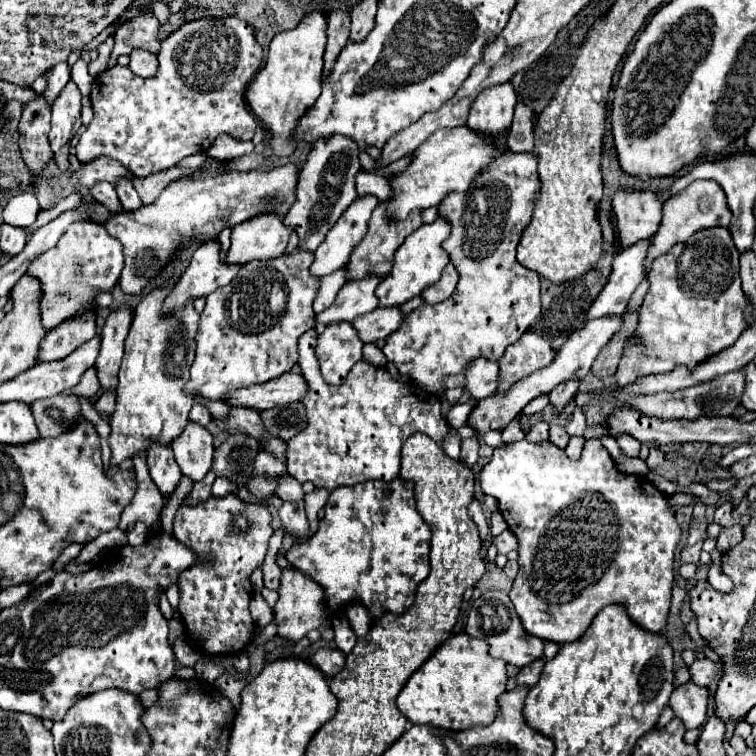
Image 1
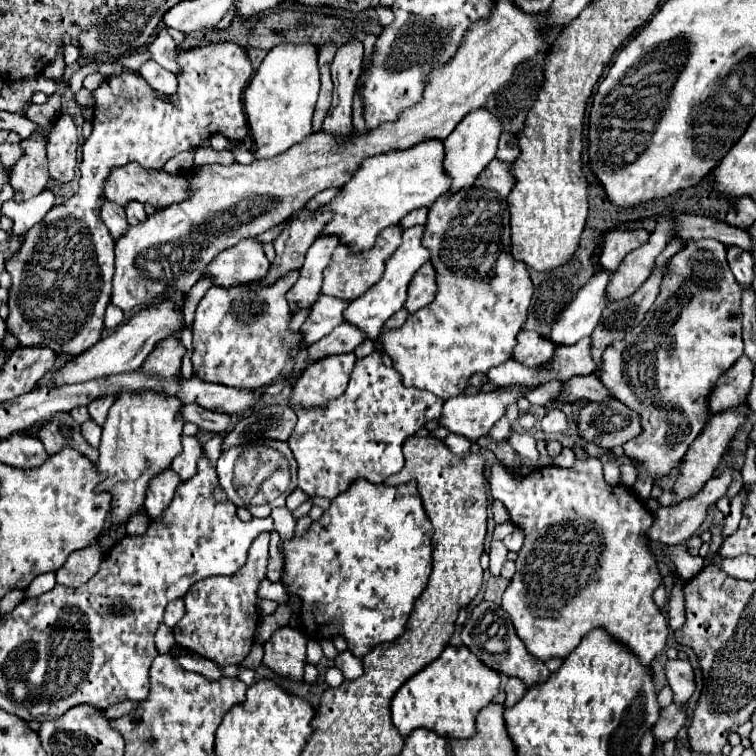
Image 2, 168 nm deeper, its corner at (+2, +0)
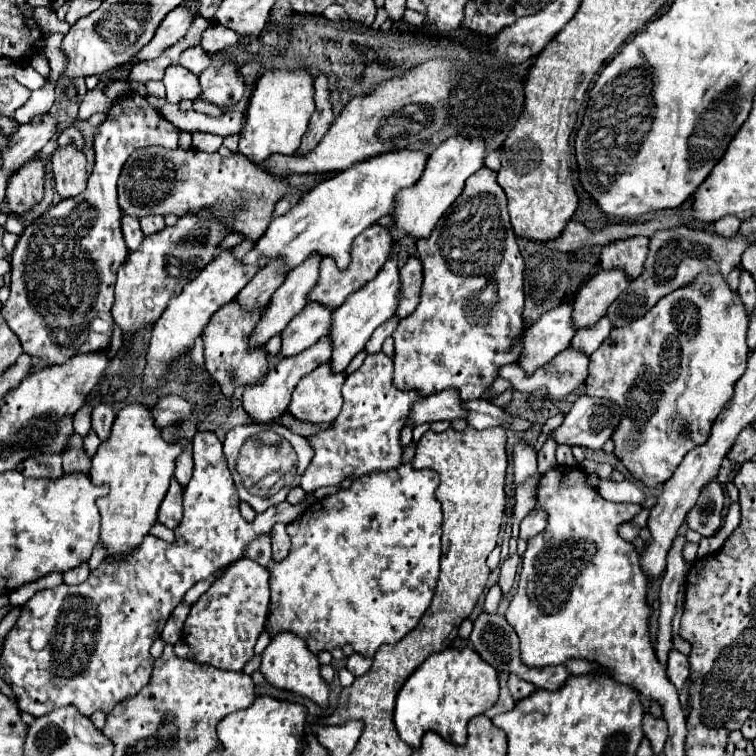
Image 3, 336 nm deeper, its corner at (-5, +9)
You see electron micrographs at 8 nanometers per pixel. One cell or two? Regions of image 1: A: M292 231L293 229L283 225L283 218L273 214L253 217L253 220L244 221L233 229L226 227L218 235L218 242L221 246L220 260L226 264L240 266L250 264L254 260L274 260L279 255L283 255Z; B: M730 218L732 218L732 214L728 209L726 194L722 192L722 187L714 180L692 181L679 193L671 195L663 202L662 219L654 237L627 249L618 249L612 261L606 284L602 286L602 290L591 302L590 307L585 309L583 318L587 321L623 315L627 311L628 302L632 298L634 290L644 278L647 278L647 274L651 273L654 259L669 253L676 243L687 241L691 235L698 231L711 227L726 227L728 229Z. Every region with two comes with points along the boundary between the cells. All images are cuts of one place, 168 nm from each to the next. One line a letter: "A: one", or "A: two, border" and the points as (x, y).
A: two, border (232, 229), (229, 245), (225, 261)
B: two, border (651, 238), (642, 266), (647, 273)

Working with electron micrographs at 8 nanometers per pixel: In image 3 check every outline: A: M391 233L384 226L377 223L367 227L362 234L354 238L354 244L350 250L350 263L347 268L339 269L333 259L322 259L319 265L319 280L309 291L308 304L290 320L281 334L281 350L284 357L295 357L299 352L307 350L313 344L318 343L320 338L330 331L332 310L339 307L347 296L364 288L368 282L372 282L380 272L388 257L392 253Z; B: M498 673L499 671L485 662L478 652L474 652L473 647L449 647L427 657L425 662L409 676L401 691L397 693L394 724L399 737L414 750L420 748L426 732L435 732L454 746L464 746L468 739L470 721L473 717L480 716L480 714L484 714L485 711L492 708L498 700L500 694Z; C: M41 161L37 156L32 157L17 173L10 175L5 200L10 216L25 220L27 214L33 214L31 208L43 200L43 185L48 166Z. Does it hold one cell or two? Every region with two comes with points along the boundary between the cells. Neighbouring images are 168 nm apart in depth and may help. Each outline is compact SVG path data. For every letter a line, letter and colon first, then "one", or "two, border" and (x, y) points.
A: two, border (308, 303), (310, 301), (317, 301), (331, 311)
B: one
C: one

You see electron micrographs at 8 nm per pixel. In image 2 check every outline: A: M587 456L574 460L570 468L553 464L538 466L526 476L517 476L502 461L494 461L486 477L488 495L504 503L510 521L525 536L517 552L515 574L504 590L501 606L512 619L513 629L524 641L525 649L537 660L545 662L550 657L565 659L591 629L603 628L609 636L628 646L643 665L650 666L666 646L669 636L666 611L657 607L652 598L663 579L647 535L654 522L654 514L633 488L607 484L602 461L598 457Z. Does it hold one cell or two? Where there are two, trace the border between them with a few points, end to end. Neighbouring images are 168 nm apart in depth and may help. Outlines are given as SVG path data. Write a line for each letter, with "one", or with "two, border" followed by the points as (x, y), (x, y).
A: one

